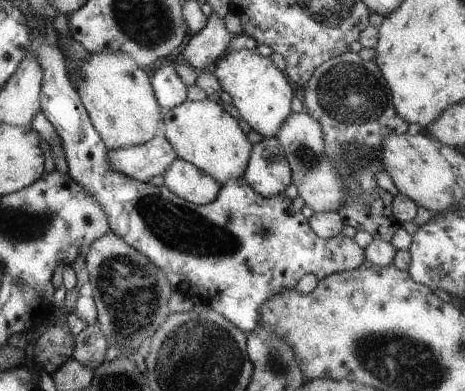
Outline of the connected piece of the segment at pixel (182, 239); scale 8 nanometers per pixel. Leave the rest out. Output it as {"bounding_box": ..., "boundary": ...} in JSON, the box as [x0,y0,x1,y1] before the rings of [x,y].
{"bounding_box":[31,33,365,335],"boundary":[[[44,33],[38,40],[33,41],[31,47],[43,71],[41,112],[54,126],[61,139],[66,156],[67,174],[98,199],[108,215],[110,229],[161,267],[177,292],[198,298],[248,335],[259,324],[259,309],[262,302],[279,291],[295,288],[304,275],[314,273],[318,279],[322,279],[327,275],[362,267],[365,253],[354,238],[341,233],[332,239],[318,237],[302,212],[290,211],[291,199],[284,194],[270,197],[260,195],[243,177],[229,179],[223,183],[214,201],[194,205],[189,200],[174,195],[174,192],[164,185],[141,182],[115,170],[109,162],[109,149],[81,102],[81,96],[67,68],[64,53],[58,45],[48,45]]]}

